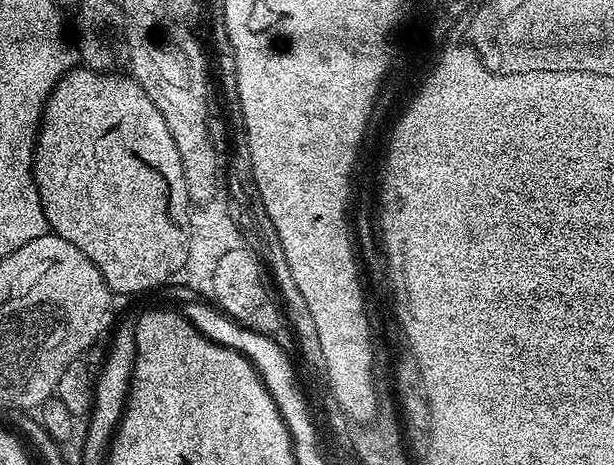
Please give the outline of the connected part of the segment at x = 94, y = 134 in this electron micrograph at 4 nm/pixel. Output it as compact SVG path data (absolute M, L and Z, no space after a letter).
M84 65L74 66L49 92L49 100L43 105L42 122L35 139L33 157L33 179L40 195L41 208L49 222L49 230L54 235L63 237L63 241L71 241L79 253L87 253L91 261L99 269L105 284L114 296L137 295L140 291L164 288L162 279L181 264L186 249L185 193L183 182L183 165L179 161L179 149L175 149L175 137L171 137L171 129L167 129L167 121L163 121L163 113L155 109L151 97L137 84L136 78L128 74L93 71Z

